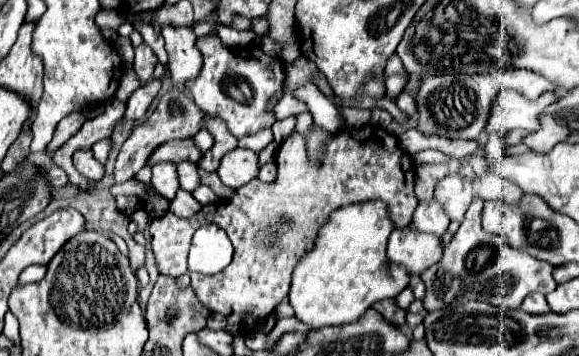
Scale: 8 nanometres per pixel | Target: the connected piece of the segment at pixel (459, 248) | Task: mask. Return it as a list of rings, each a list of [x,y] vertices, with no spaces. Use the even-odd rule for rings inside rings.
[[[475,199],[471,207],[465,213],[465,221],[453,235],[451,243],[443,249],[443,257],[439,263],[431,265],[421,279],[427,285],[427,295],[423,299],[427,311],[435,309],[447,309],[453,303],[465,303],[469,299],[475,299],[475,281],[493,281],[499,283],[497,289],[489,289],[489,301],[497,303],[501,307],[517,309],[521,301],[529,293],[551,293],[557,283],[551,275],[553,267],[547,265],[547,261],[539,261],[531,257],[529,253],[515,251],[503,237],[489,235],[481,227],[481,209],[483,199]],[[507,243],[507,245],[505,245]]]

